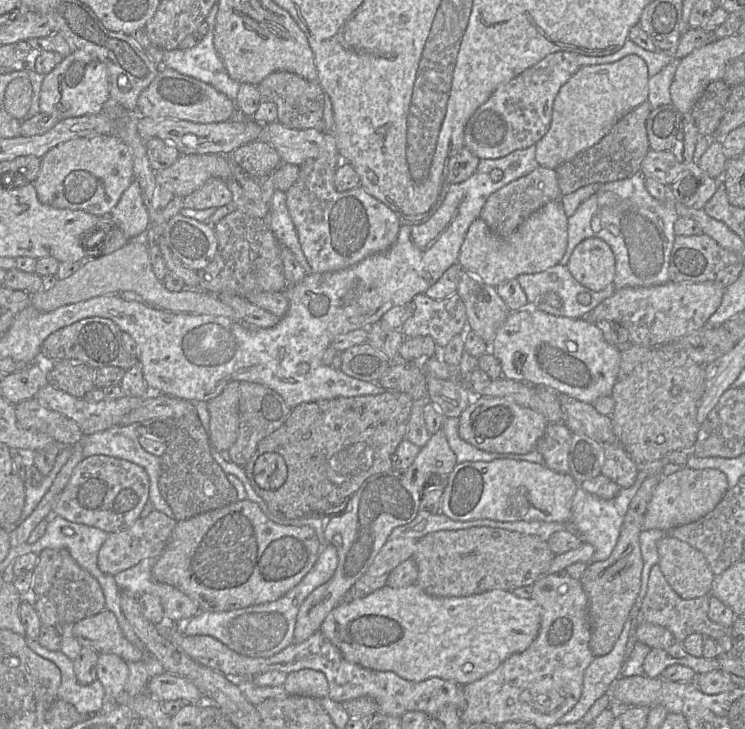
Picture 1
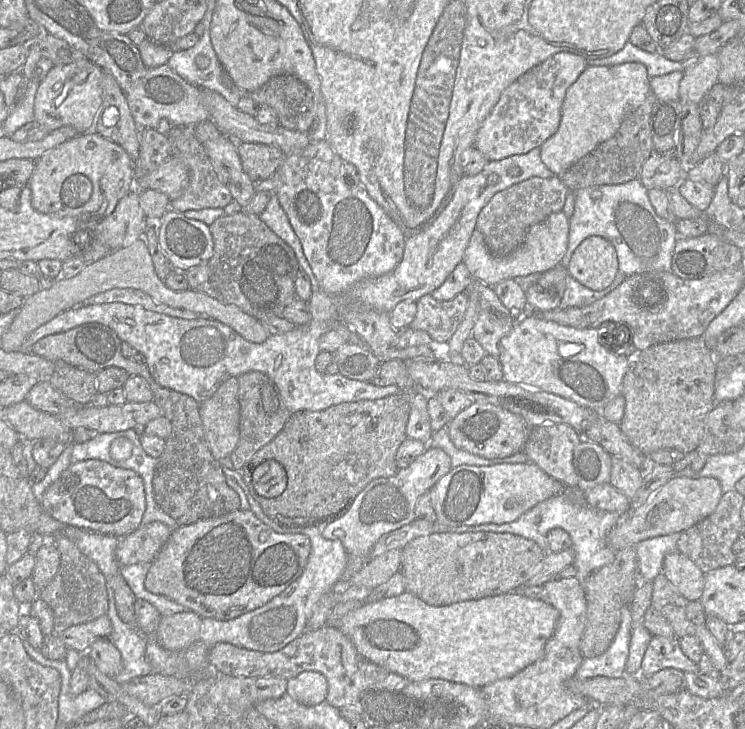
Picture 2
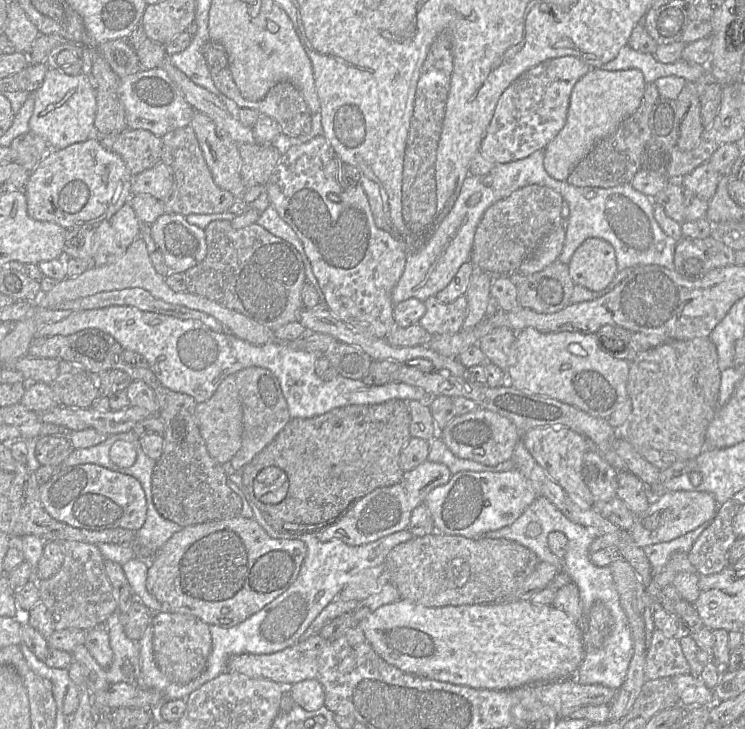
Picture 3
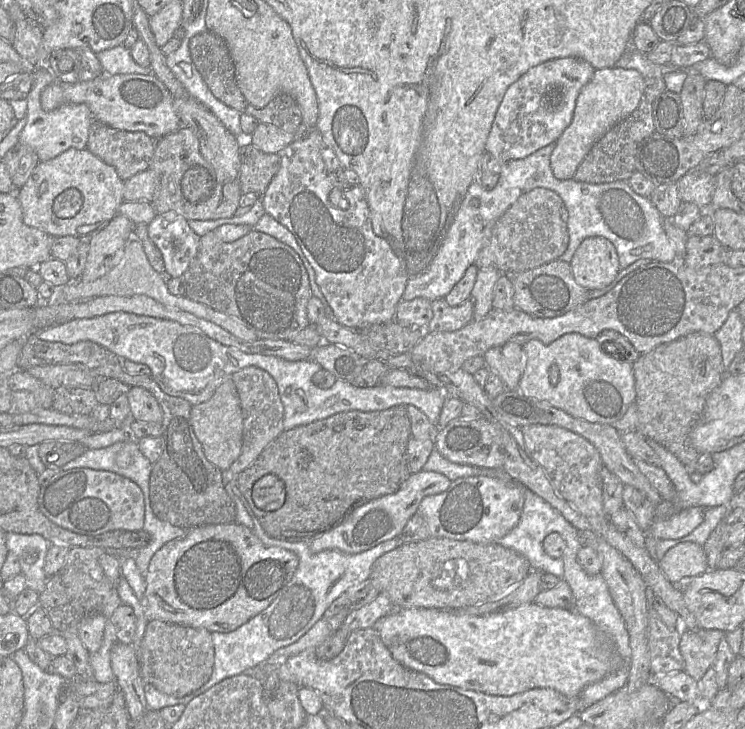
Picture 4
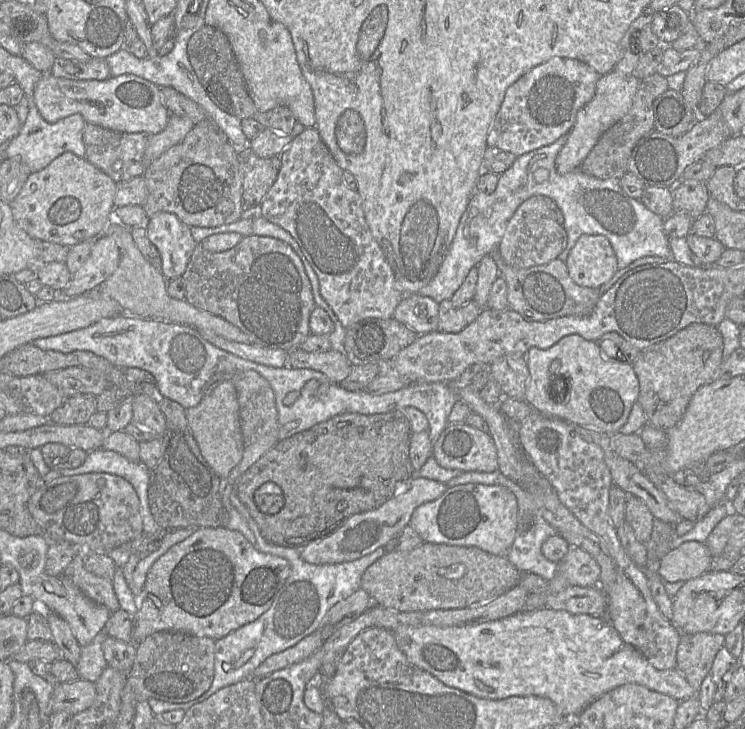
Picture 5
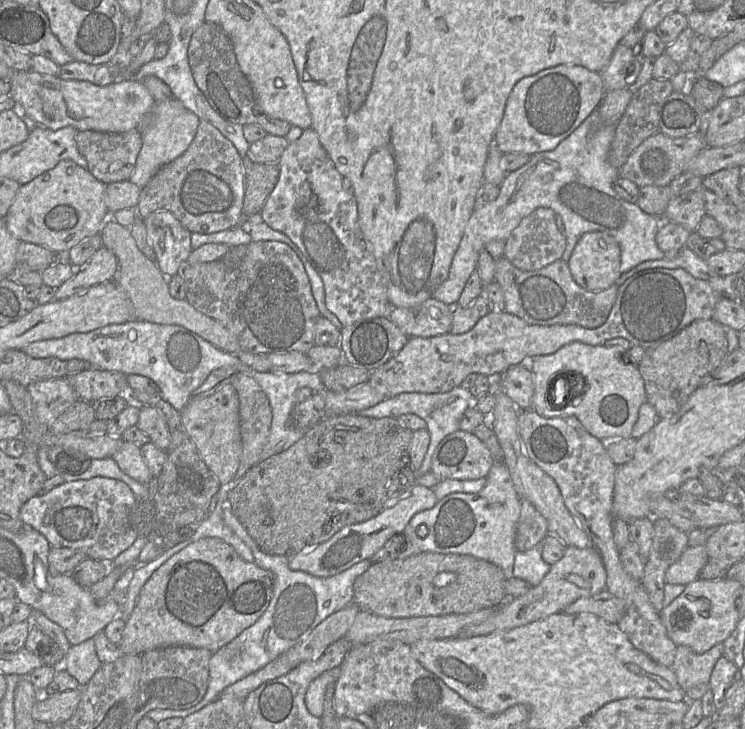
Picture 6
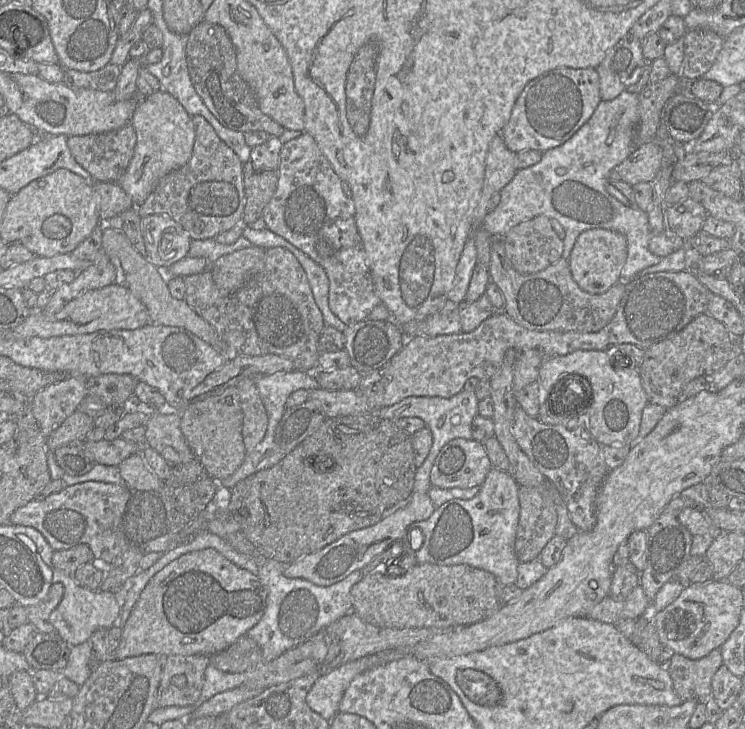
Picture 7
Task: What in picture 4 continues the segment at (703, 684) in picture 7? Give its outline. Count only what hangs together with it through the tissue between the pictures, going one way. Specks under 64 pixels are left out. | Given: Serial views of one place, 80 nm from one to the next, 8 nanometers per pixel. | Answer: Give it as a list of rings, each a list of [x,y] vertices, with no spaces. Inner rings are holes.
[[[682,629],[679,648],[685,661],[684,671],[694,680],[700,681],[706,671],[713,667],[719,643],[725,637],[725,634],[717,629],[698,629],[693,631]]]

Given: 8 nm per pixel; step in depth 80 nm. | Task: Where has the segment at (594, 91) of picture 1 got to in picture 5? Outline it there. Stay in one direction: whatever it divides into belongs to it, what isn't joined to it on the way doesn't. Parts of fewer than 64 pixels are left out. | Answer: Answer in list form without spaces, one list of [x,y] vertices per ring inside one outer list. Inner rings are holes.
[[[616,71],[600,75],[593,99],[578,112],[575,124],[555,159],[555,167],[559,174],[579,169],[600,137],[628,113],[640,81],[634,75],[624,75]]]

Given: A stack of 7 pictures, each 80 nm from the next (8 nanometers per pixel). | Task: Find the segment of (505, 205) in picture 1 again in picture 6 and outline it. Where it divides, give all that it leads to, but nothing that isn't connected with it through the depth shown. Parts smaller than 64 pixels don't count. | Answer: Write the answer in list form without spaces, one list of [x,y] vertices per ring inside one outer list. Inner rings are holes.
[[[539,207],[524,217],[505,241],[504,257],[523,271],[541,269],[561,258],[566,237],[556,225],[556,212],[548,207]]]

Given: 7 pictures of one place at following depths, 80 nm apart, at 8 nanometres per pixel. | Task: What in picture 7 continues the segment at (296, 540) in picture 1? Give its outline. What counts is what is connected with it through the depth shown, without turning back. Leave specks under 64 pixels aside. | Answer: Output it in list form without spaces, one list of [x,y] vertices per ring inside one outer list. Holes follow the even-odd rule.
[[[215,549],[184,554],[166,565],[146,585],[122,629],[114,659],[122,660],[142,654],[215,655],[246,635],[259,622],[266,609],[267,595],[257,575],[235,565]]]

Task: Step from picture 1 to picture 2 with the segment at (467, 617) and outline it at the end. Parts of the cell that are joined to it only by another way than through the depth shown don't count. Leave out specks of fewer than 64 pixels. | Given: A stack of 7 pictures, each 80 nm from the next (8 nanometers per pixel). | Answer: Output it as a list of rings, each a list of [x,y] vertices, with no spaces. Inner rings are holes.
[[[405,591],[398,596],[364,603],[346,614],[337,628],[366,659],[410,681],[421,682],[438,678],[481,688],[511,677],[537,661],[554,632],[558,618],[559,611],[555,607],[543,600],[530,599],[521,592],[434,606]]]

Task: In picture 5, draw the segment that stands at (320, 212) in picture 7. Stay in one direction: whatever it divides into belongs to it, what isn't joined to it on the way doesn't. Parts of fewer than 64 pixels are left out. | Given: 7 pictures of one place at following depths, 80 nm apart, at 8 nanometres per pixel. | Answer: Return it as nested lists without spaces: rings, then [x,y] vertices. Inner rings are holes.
[[[316,127],[306,128],[304,132],[292,139],[291,143],[278,156],[281,161],[281,168],[273,186],[268,190],[260,205],[262,217],[270,222],[277,224],[287,230],[296,242],[299,244],[302,252],[309,261],[319,280],[320,293],[325,301],[332,308],[334,314],[338,317],[344,328],[370,318],[388,319],[392,318],[399,302],[405,297],[405,294],[397,289],[394,272],[385,256],[379,243],[371,233],[371,230],[365,219],[362,206],[362,199],[357,190],[350,189],[344,181],[344,170],[337,164],[330,150],[323,142]]]

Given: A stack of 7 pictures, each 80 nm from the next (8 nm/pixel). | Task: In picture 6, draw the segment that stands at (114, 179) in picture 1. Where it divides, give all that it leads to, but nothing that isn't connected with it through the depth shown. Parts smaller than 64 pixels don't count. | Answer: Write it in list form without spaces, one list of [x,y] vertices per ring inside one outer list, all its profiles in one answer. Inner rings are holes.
[[[61,160],[54,168],[20,186],[4,219],[8,231],[18,240],[66,254],[84,239],[99,234],[109,217],[106,184],[74,161]]]

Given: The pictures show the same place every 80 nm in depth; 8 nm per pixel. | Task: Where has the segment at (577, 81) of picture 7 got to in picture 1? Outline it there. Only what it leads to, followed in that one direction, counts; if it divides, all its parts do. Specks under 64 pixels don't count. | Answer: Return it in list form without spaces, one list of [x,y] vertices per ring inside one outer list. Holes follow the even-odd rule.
[[[557,51],[547,55],[515,78],[500,85],[467,121],[464,128],[464,147],[474,156],[482,160],[501,158],[515,150],[535,146],[549,130],[553,104],[560,88],[579,68],[577,53]]]

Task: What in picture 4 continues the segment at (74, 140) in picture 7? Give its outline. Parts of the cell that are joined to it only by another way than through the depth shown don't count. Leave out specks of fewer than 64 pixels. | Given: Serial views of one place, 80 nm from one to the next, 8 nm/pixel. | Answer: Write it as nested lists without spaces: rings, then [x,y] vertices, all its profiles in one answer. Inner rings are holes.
[[[93,120],[86,148],[113,166],[118,176],[126,181],[149,167],[156,140],[142,131],[116,129]]]

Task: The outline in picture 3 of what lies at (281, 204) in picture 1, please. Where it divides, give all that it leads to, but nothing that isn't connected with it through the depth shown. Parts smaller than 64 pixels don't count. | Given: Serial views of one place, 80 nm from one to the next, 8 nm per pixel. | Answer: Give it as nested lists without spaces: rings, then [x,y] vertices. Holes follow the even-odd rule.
[[[269,205],[269,207],[260,215],[259,219],[256,221],[257,224],[264,227],[266,230],[268,230],[273,235],[280,237],[284,239],[285,241],[292,244],[296,250],[300,253],[300,256],[302,258],[304,267],[305,267],[305,274],[306,278],[309,283],[311,283],[319,297],[319,305],[323,308],[327,308],[326,299],[324,297],[323,291],[319,285],[319,282],[317,278],[315,277],[311,263],[305,253],[304,246],[295,233],[295,231],[292,229],[290,225],[288,225],[278,214],[276,209]]]

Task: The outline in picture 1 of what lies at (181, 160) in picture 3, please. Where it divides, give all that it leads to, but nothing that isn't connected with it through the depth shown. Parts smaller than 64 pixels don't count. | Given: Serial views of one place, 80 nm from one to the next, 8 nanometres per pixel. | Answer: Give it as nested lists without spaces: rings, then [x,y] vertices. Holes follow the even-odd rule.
[[[211,177],[201,187],[183,198],[183,207],[202,210],[218,208],[230,202],[232,202],[232,193],[226,181]]]

